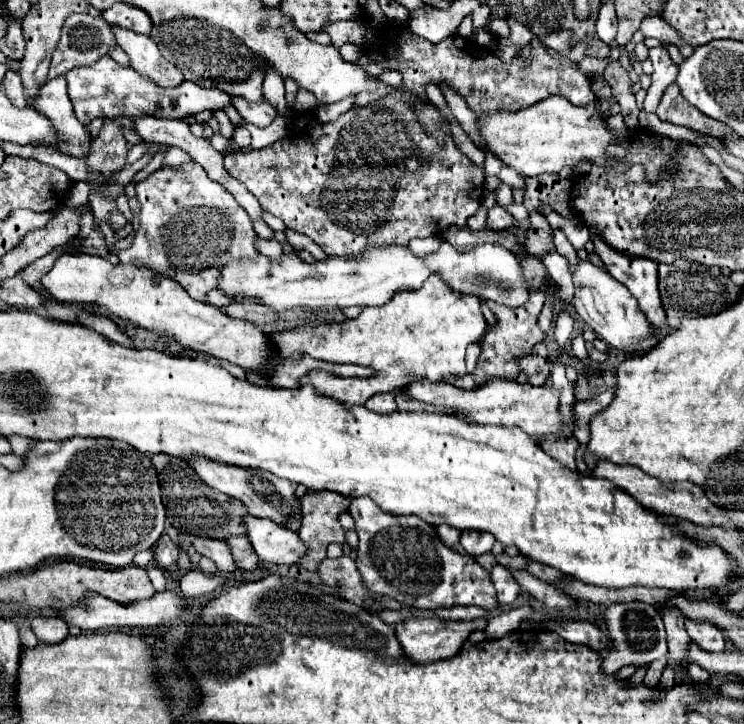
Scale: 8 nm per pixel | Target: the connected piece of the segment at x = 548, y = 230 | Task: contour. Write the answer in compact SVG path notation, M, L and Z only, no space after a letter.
M532 213L530 215L530 229L526 233L526 241L524 241L524 249L528 255L534 257L542 257L550 247L554 247L552 243L552 227L548 225L546 217L540 213Z

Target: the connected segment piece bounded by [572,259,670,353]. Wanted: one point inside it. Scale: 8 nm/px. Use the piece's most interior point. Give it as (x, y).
(606, 306)

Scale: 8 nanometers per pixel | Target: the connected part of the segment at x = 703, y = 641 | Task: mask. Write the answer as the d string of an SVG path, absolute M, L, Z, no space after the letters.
M686 619L686 631L688 635L692 637L692 641L704 649L704 651L710 651L710 653L718 653L718 651L724 651L724 645L726 645L726 639L724 639L724 633L706 623L706 621L690 621Z

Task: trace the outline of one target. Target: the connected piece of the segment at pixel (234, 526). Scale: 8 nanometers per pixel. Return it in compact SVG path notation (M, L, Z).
M182 459L174 461L174 475L172 465L166 465L166 479L162 481L162 501L166 507L170 527L178 529L180 533L188 535L202 535L210 539L228 539L232 535L246 535L246 527L242 525L242 517L248 515L248 509L238 503L234 497L226 497L226 493L210 489L190 465Z

